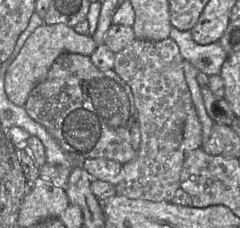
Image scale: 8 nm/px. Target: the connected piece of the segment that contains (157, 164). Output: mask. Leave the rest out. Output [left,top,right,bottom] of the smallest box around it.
[113,37,193,202]

